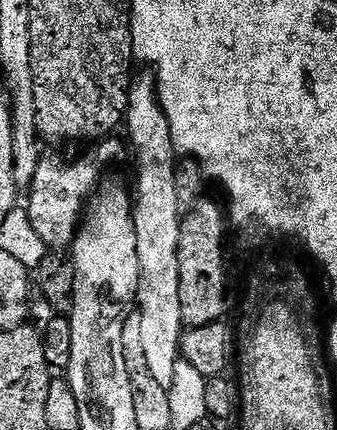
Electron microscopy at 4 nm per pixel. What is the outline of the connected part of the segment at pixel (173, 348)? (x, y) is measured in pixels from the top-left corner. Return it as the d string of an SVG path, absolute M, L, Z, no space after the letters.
M146 74L140 79L138 76L132 82L125 120L126 138L129 140L130 150L131 147L135 150L133 214L139 262L137 313L141 317L141 350L145 353L145 365L149 365L153 381L167 388L173 385L173 373L181 357L179 342L183 340L185 330L181 317L181 281L177 265L181 222L175 180L177 152L169 121L159 104L154 74Z

